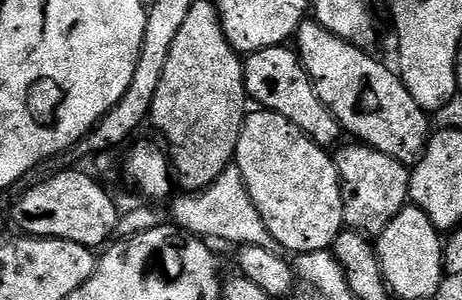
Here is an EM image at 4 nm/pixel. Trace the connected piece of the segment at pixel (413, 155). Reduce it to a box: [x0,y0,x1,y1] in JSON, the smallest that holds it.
[296,18,432,166]

